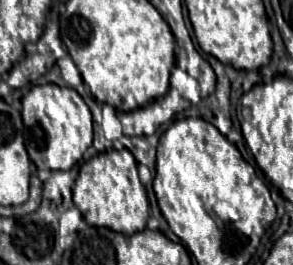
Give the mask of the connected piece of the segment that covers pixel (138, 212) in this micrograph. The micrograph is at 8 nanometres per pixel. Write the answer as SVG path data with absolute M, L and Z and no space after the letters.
M127 148L101 152L83 164L73 186L73 202L91 226L105 226L121 234L135 234L147 226L147 192L139 182L137 162Z

